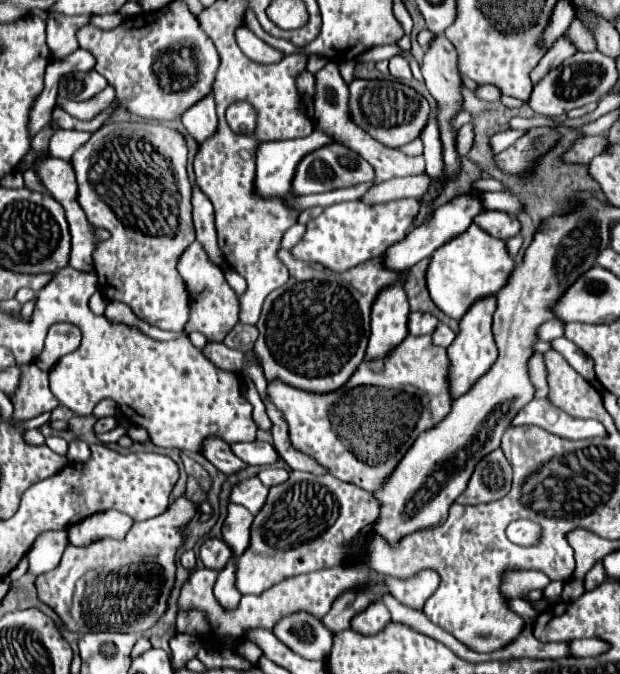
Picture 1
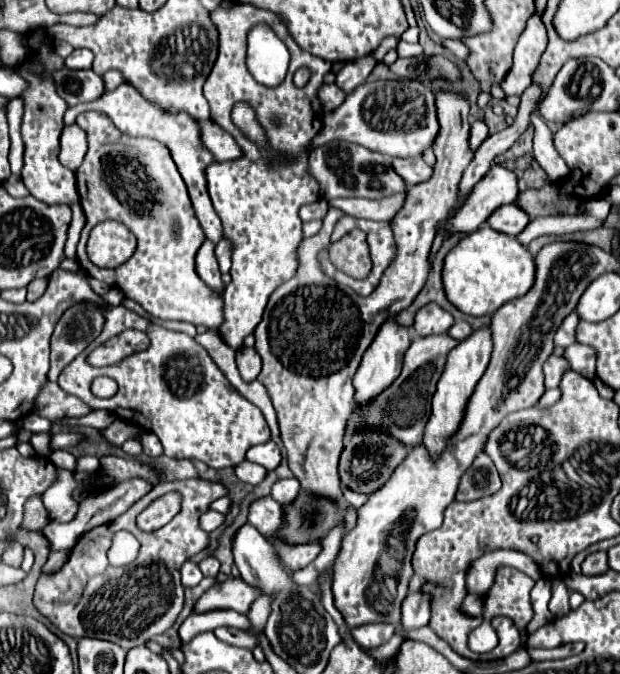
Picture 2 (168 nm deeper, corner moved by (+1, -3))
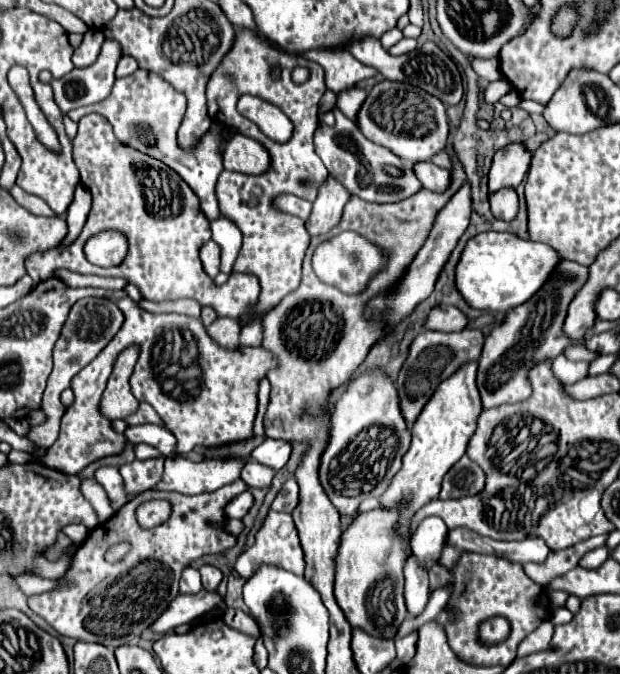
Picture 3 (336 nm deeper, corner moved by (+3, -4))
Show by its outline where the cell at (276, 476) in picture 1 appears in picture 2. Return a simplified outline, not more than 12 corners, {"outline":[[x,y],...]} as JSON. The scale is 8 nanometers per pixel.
{"outline":[[281,478],[271,486],[279,504],[291,502],[299,492],[295,478]]}

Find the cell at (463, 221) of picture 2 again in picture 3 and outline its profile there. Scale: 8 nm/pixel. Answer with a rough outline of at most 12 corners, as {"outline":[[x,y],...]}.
{"outline":[[509,143],[493,157],[489,191],[517,187],[533,153]]}

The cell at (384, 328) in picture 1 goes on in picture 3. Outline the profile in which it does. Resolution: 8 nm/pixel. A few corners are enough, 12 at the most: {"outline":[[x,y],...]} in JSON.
{"outline":[[357,377],[319,479],[339,513],[381,497],[409,449],[397,391]]}

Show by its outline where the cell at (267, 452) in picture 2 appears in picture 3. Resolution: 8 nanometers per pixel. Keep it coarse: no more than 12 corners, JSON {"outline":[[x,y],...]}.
{"outline":[[265,439],[251,459],[279,471],[289,461],[291,445]]}

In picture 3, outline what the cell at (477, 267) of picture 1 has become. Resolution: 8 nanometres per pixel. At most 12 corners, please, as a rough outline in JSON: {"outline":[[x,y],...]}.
{"outline":[[487,231],[467,241],[457,289],[475,309],[529,301],[561,255]]}

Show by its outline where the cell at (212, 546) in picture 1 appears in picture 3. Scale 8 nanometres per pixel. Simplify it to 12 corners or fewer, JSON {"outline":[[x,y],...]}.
{"outline":[[203,565],[203,589],[215,593],[223,573],[217,567]]}

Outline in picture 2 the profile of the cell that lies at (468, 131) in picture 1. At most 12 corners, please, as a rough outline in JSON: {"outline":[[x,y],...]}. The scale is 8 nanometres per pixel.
{"outline":[[471,122],[471,150],[477,150],[487,138],[485,122]]}

